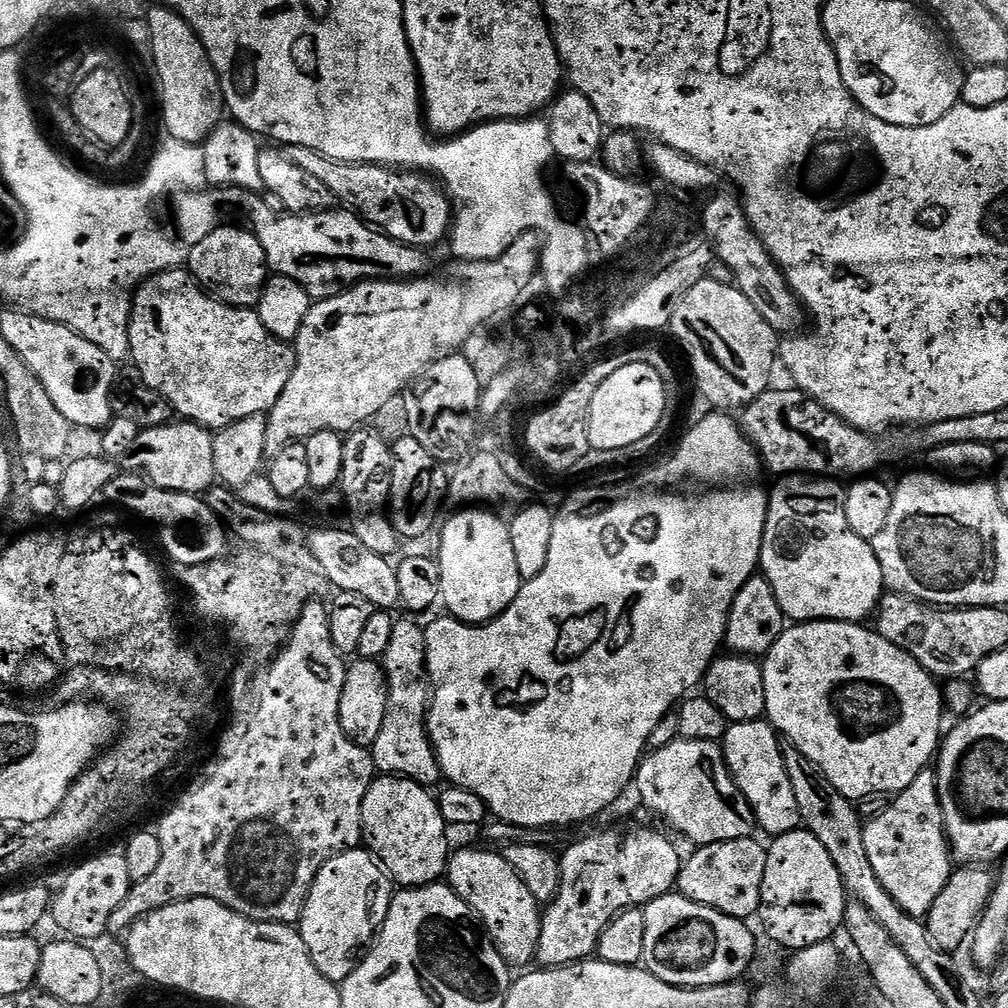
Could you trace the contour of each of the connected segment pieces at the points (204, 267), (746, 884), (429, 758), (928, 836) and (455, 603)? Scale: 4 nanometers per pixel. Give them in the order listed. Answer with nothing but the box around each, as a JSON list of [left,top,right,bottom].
[[186,226,270,309],[679,838,767,920],[370,620,442,786],[863,771,954,917],[440,510,522,625]]

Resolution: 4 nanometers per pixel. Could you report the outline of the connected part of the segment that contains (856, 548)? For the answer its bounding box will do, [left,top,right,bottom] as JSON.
[760,476,886,623]

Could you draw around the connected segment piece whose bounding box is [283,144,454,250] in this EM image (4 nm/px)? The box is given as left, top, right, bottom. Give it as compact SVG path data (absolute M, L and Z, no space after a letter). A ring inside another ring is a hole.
M289 144L283 151L286 154L286 158L290 158L296 166L302 166L302 170L306 170L306 174L314 174L314 178L319 178L322 181L322 186L326 186L326 190L330 190L339 203L340 200L344 203L341 205L345 209L355 212L361 220L375 226L390 238L415 248L428 250L431 249L431 244L436 244L443 236L445 239L449 235L454 223L454 204L447 191L431 175L419 170L401 170L386 164L351 164L350 162L342 162L334 158L326 158L326 154L322 154L310 146Z

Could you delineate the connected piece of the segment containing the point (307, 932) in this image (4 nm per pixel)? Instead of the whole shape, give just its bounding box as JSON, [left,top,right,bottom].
[298,850,393,986]

